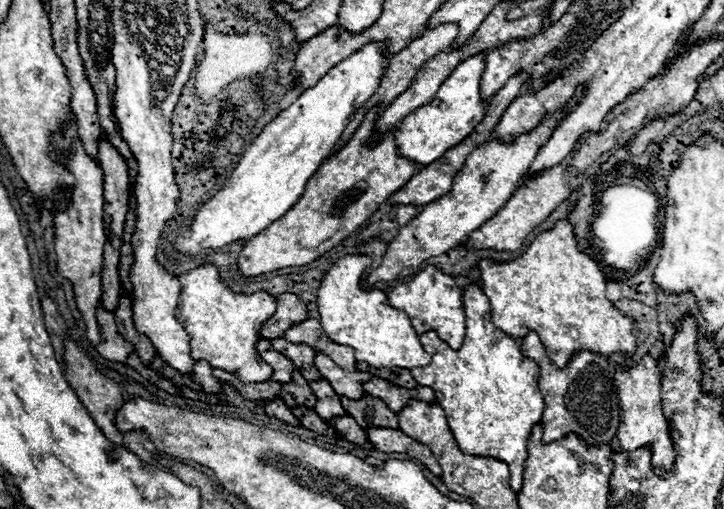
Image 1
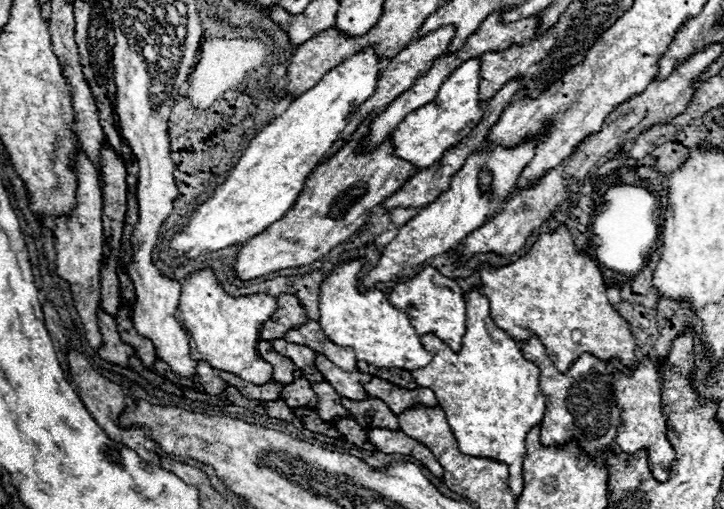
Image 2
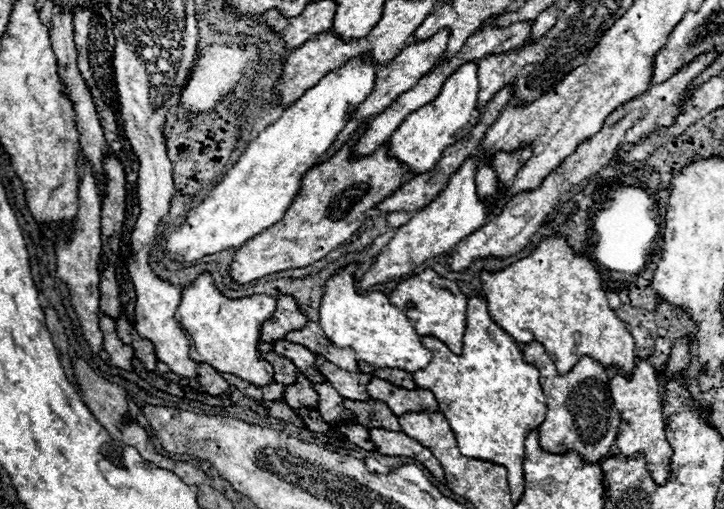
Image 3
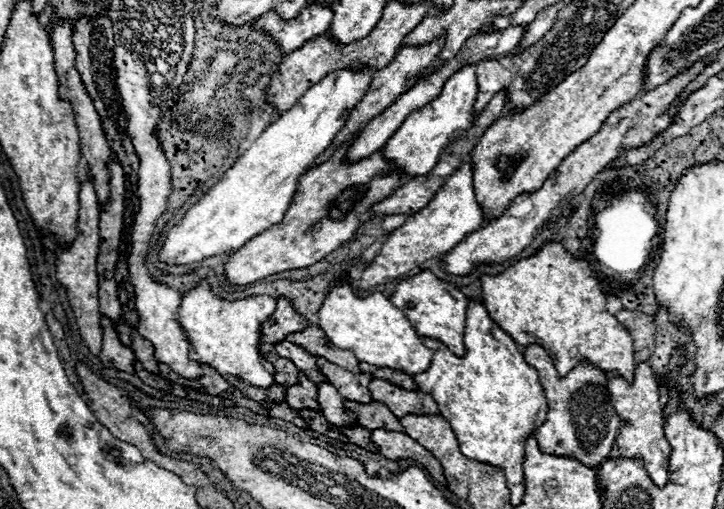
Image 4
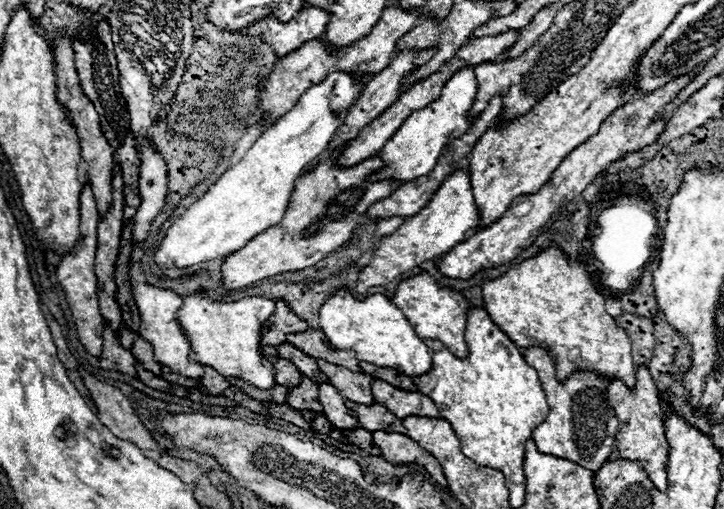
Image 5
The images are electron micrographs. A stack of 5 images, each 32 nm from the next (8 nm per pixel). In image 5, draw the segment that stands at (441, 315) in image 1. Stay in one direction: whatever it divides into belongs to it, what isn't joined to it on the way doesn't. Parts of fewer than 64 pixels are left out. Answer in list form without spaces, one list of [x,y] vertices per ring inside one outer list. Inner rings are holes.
[[[428,272],[415,275],[414,278],[402,280],[396,288],[396,294],[392,302],[406,314],[408,322],[414,326],[416,334],[432,340],[440,340],[454,356],[466,358],[468,348],[464,342],[464,330],[466,330],[466,320],[468,320],[468,302],[466,298],[446,286],[440,286],[434,276]]]

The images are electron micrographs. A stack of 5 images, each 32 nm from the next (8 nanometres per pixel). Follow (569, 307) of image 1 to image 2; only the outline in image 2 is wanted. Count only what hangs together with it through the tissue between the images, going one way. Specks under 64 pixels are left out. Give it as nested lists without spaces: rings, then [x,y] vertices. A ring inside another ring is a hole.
[[[560,224],[550,234],[542,234],[532,244],[532,248],[516,262],[498,266],[498,268],[484,264],[480,268],[480,276],[482,276],[482,286],[484,286],[482,294],[490,302],[492,322],[498,328],[502,328],[506,334],[510,334],[514,340],[528,340],[530,334],[536,334],[540,338],[540,342],[544,344],[550,360],[556,364],[556,368],[560,372],[564,372],[582,352],[590,352],[602,360],[610,360],[616,356],[628,368],[632,368],[636,340],[630,332],[630,324],[608,302],[600,268],[596,266],[596,262],[592,258],[578,254],[578,250],[572,242],[572,234],[564,224]]]

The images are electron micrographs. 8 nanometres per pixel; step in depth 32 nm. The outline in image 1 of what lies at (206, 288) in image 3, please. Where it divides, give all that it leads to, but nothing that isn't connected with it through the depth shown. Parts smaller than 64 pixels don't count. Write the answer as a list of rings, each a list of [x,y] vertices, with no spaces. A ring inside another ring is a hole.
[[[204,264],[194,270],[188,270],[180,276],[182,292],[178,302],[176,318],[186,326],[186,332],[192,340],[192,358],[208,360],[212,368],[238,374],[242,382],[264,382],[270,378],[272,368],[258,356],[256,344],[260,340],[260,326],[274,314],[276,298],[268,292],[236,294],[220,278],[214,264]]]

